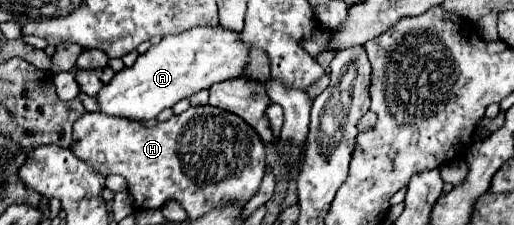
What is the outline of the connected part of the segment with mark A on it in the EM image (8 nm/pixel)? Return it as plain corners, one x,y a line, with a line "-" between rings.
194,27
182,35
168,35
158,45
152,45
144,55
138,55
132,67
124,67
108,85
102,87
102,91
96,95
100,107
98,111
132,121
156,119
162,109
174,107
190,93
208,89
220,79
242,77
246,57
248,47
242,47
238,43
238,35
234,31
226,31
224,27

